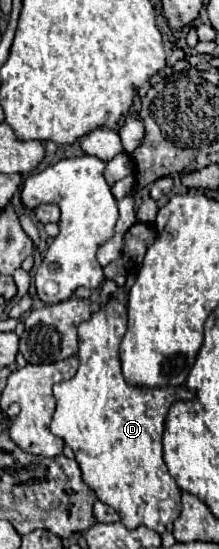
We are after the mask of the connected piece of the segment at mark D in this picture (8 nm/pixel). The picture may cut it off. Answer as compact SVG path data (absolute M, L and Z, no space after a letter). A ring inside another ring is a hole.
M110 299L100 311L96 311L90 321L78 325L78 341L80 341L80 367L78 373L70 381L62 381L54 385L56 397L56 413L50 423L50 431L60 437L68 447L72 447L76 461L82 469L84 481L94 489L100 501L114 507L128 529L136 529L138 525L146 525L156 533L172 531L172 523L178 517L178 499L180 489L176 481L170 477L164 461L162 461L162 429L164 419L172 403L180 399L192 399L192 393L186 387L136 387L130 385L120 367L118 347L120 339L126 331L126 305L118 299Z

